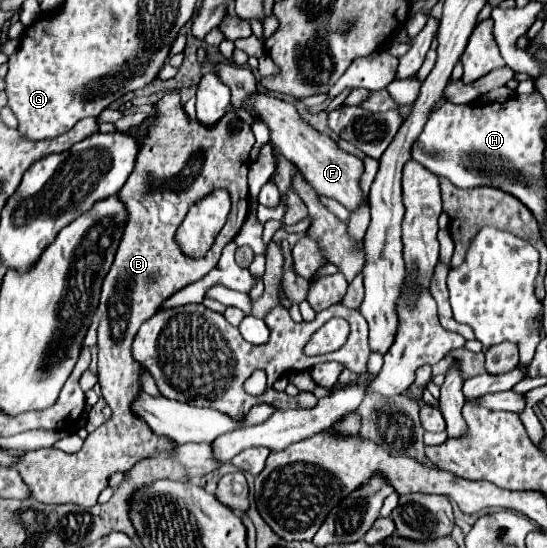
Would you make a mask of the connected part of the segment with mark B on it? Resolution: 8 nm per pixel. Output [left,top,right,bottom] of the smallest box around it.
[18,92,256,506]

